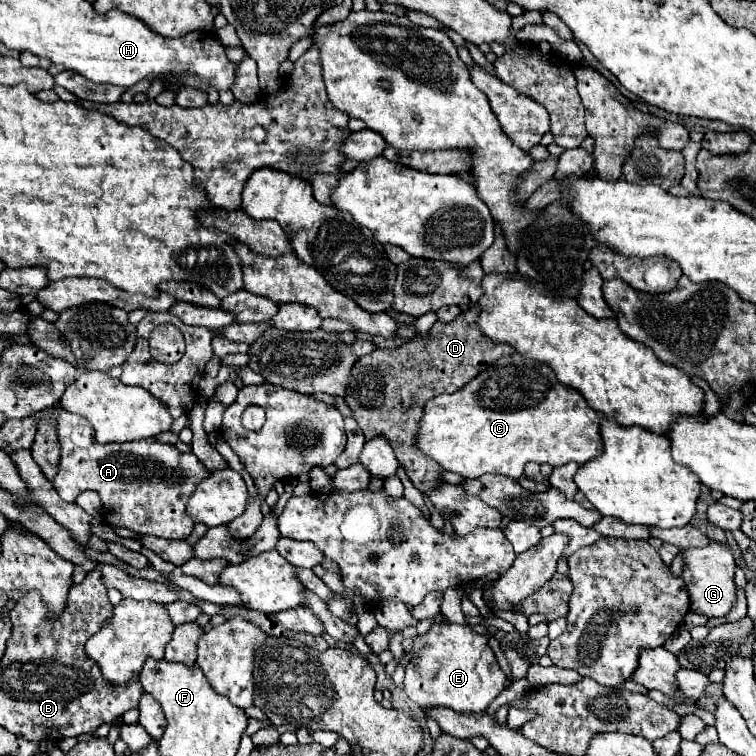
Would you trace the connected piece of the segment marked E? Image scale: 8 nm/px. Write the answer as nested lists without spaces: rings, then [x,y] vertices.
[[[433,625],[425,635],[415,637],[413,659],[405,667],[403,689],[421,709],[449,707],[457,713],[485,713],[489,703],[505,689],[505,673],[487,645],[487,637],[465,625]]]

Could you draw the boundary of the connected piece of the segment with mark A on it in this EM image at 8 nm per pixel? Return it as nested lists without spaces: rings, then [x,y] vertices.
[[[47,409],[57,413],[57,429],[59,429],[59,443],[61,447],[58,473],[52,484],[59,497],[67,503],[75,501],[79,493],[91,489],[97,491],[101,497],[101,505],[111,511],[111,515],[117,515],[117,521],[111,521],[117,527],[131,529],[139,535],[155,535],[163,539],[187,539],[195,527],[195,519],[187,513],[187,501],[191,493],[195,493],[197,485],[211,475],[211,471],[193,455],[193,453],[181,453],[175,445],[167,445],[151,439],[141,441],[129,441],[129,443],[97,443],[93,435],[93,427],[87,423],[87,419],[69,413],[65,409]]]

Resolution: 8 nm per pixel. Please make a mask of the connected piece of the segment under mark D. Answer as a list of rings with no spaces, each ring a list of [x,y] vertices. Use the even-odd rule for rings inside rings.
[[[475,303],[467,311],[459,313],[451,323],[437,321],[433,329],[429,329],[427,339],[415,337],[397,349],[377,349],[371,355],[361,357],[351,371],[353,381],[345,403],[351,407],[355,421],[365,433],[365,439],[385,435],[391,441],[395,455],[405,467],[409,479],[423,493],[441,487],[443,473],[441,465],[435,459],[415,447],[425,403],[439,393],[459,391],[485,367],[505,355],[515,353],[511,345],[493,343],[487,335],[481,333],[477,325],[479,311],[481,307]]]

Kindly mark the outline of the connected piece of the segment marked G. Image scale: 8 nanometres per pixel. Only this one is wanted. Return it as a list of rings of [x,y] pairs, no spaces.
[[[711,541],[699,549],[685,549],[685,571],[683,579],[687,583],[691,595],[691,609],[705,617],[725,617],[735,601],[737,601],[737,585],[735,585],[735,561],[731,549],[725,545]]]

